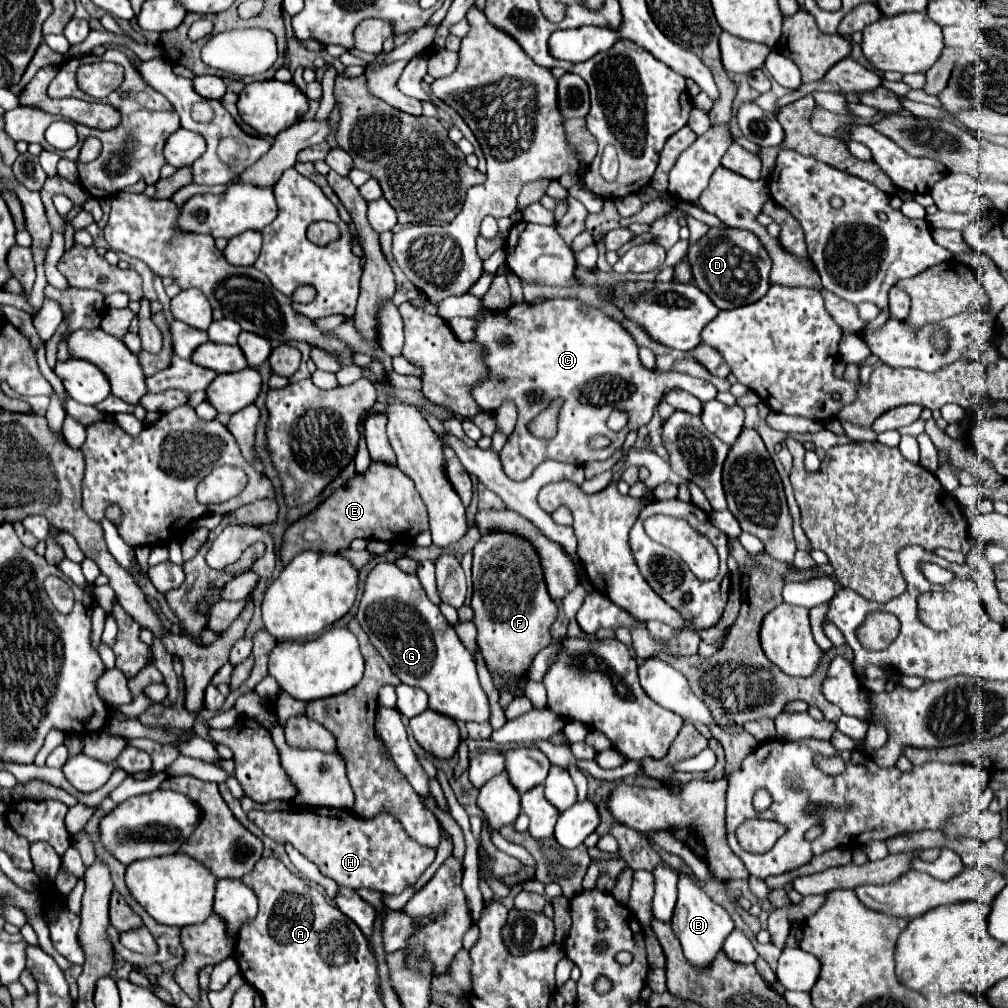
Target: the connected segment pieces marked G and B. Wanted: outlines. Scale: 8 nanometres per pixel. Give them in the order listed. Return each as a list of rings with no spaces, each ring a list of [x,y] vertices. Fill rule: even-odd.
[[[378,563],[366,579],[358,609],[356,617],[362,629],[390,665],[392,673],[402,683],[424,689],[430,699],[430,709],[454,721],[484,723],[490,719],[490,703],[478,681],[472,653],[462,645],[438,605],[426,597],[416,575],[400,571],[394,563]]]
[[[680,871],[680,875],[678,875],[678,903],[676,903],[674,917],[672,917],[672,929],[682,943],[686,959],[696,967],[706,967],[708,963],[712,963],[712,957],[716,957],[718,951],[722,949],[724,939],[732,933],[734,921],[728,915],[728,911],[724,907],[720,907],[718,903],[714,903],[702,891],[702,887],[698,887],[694,883],[694,879],[688,873]]]

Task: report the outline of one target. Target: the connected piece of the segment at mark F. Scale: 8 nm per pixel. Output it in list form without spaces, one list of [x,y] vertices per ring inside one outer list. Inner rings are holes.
[[[488,531],[472,551],[472,609],[474,609],[474,623],[478,627],[478,645],[482,649],[486,667],[492,675],[492,683],[500,695],[500,707],[506,709],[514,695],[506,689],[508,677],[526,677],[528,667],[536,653],[548,645],[550,627],[556,621],[556,603],[552,601],[542,573],[542,563],[532,547],[532,543],[520,535],[512,535],[508,531]]]

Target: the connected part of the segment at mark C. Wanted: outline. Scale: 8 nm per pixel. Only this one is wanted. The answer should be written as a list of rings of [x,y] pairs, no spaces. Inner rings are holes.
[[[560,297],[560,299],[550,299],[542,305],[512,305],[508,311],[486,311],[476,317],[480,327],[476,327],[476,339],[478,343],[484,343],[488,355],[488,367],[490,367],[490,379],[484,383],[476,383],[474,387],[474,399],[480,403],[482,411],[494,413],[498,411],[500,403],[504,399],[516,401],[518,407],[518,423],[514,433],[508,437],[508,443],[500,451],[502,459],[502,471],[514,479],[514,481],[524,481],[532,475],[532,471],[546,459],[556,459],[562,463],[574,463],[574,465],[584,465],[588,461],[596,459],[608,459],[612,451],[620,449],[628,431],[638,431],[642,425],[648,425],[656,405],[664,399],[664,395],[672,389],[686,389],[694,397],[698,397],[702,403],[710,401],[716,397],[716,387],[704,379],[686,375],[686,373],[676,373],[676,371],[658,371],[658,369],[646,369],[640,363],[638,357],[638,345],[632,339],[632,335],[612,317],[602,313],[600,309],[582,305],[582,301],[574,297]],[[552,399],[564,399],[564,405],[560,409],[558,417],[558,433],[552,439],[540,439],[534,437],[528,431],[528,423],[548,407]],[[614,409],[624,409],[630,413],[630,423],[622,431],[610,431],[606,427],[606,419]],[[594,435],[604,435],[610,439],[610,445],[606,449],[590,449],[588,441]]]

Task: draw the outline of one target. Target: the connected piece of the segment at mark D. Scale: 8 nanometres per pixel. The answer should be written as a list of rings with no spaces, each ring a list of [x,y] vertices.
[[[710,227],[708,233],[688,247],[686,259],[692,267],[696,287],[704,291],[718,309],[734,309],[762,299],[770,287],[768,275],[772,261],[760,239],[738,227]]]

